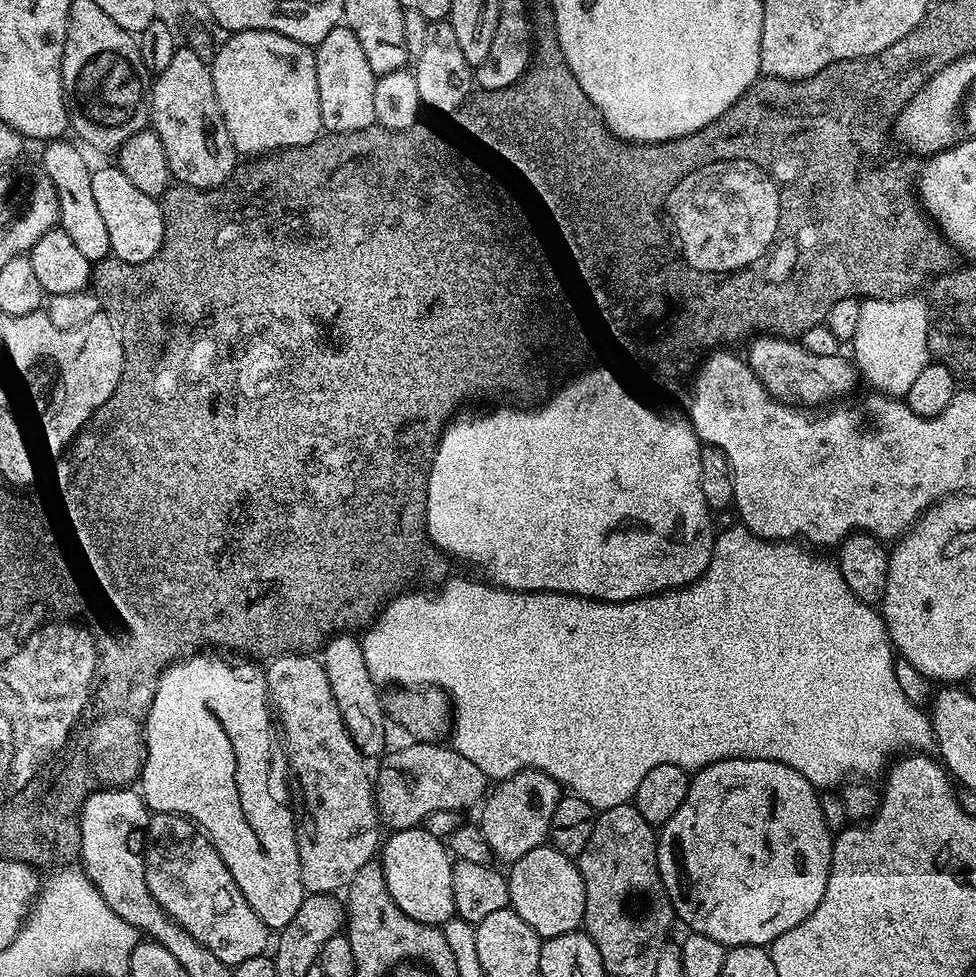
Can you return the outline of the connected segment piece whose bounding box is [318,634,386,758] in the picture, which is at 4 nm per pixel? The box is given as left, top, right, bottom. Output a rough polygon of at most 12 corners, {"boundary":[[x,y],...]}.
{"boundary":[[355,635],[318,659],[361,756],[384,748],[386,714]]}

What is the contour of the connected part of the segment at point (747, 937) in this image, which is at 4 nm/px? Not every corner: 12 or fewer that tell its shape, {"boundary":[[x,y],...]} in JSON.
{"boundary":[[782,762],[699,769],[659,829],[675,919],[771,945],[833,829]]}

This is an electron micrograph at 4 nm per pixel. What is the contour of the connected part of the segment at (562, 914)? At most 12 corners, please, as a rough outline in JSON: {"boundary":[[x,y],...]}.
{"boundary":[[541,846],[511,861],[508,902],[544,940],[584,923],[580,865]]}

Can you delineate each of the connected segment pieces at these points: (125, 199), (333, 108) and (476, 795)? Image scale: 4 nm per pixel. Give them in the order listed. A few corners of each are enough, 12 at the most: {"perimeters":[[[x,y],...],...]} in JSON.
{"perimeters":[[[118,166],[96,168],[112,256],[141,264],[164,244],[161,201]],[[338,26],[315,45],[329,133],[376,124],[377,73]],[[408,742],[375,789],[379,819],[415,828],[479,805],[489,777],[454,748]]]}

